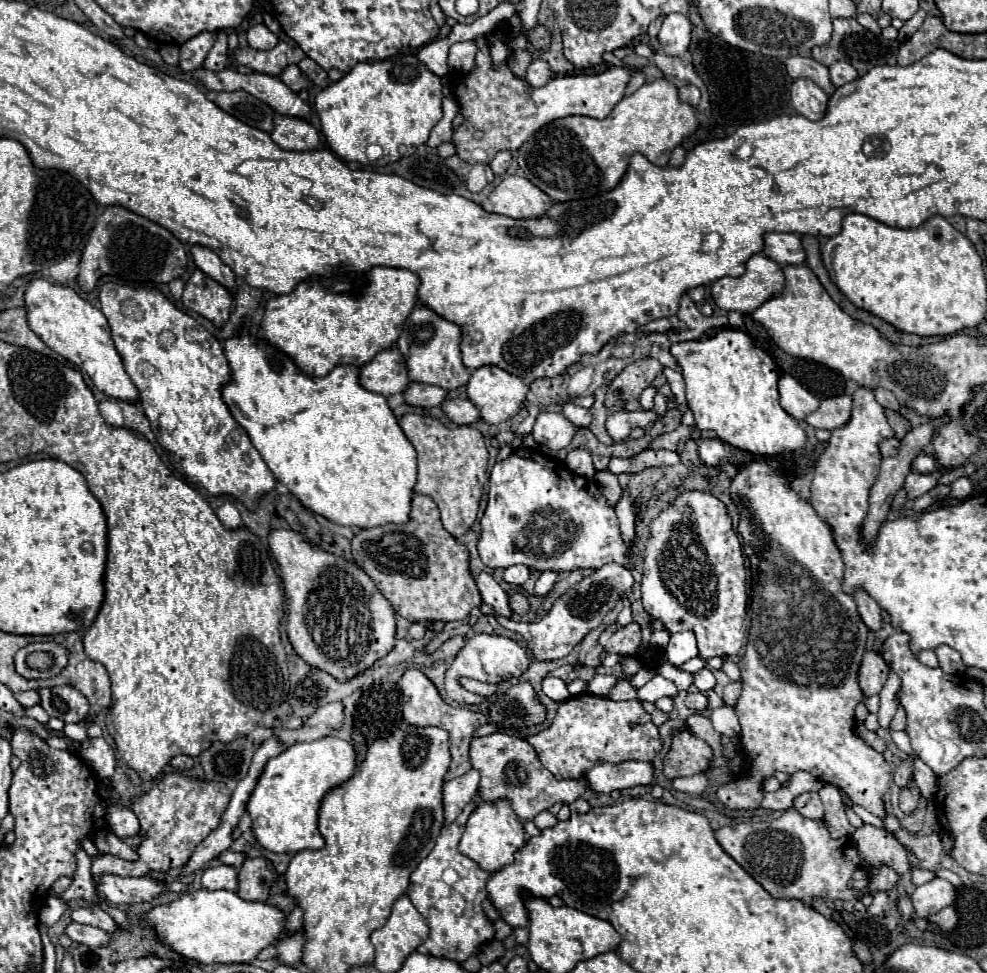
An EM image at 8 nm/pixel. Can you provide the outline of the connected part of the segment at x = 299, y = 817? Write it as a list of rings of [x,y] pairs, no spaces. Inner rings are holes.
[[[326,736],[316,742],[296,742],[280,756],[268,760],[246,804],[258,842],[270,852],[300,852],[324,848],[318,830],[318,810],[324,796],[350,780],[356,770],[354,746],[342,738]]]

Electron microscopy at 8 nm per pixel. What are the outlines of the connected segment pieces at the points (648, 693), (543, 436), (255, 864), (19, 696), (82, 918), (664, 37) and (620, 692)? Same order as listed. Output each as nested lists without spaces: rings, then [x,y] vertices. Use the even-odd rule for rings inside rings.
[[[656,674],[648,684],[644,684],[642,688],[638,688],[638,702],[642,702],[642,700],[656,702],[662,696],[674,698],[676,692],[678,692],[678,688],[670,680],[666,680],[660,674]]]
[[[540,412],[532,430],[532,438],[550,450],[560,450],[570,444],[576,426],[570,424],[560,412]]]
[[[246,858],[238,872],[238,896],[242,900],[264,902],[270,894],[274,876],[266,858]]]
[[[36,690],[14,692],[14,698],[16,698],[22,706],[34,706],[34,704],[38,704],[38,694],[36,694]]]
[[[90,906],[90,908],[76,908],[72,912],[72,920],[78,924],[88,924],[88,926],[98,926],[106,932],[114,932],[118,926],[116,922],[98,906]]]
[[[668,14],[658,32],[658,40],[668,56],[680,56],[690,46],[690,20],[684,14]]]
[[[622,676],[608,692],[610,700],[634,700],[636,698],[636,690],[630,686],[629,680],[626,676]]]

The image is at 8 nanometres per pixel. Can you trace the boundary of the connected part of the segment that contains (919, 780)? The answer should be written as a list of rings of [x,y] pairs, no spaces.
[[[918,758],[914,760],[914,782],[926,800],[930,800],[938,790],[938,776]]]

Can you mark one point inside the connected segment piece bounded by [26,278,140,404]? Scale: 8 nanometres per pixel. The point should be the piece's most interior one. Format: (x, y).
(74, 328)

